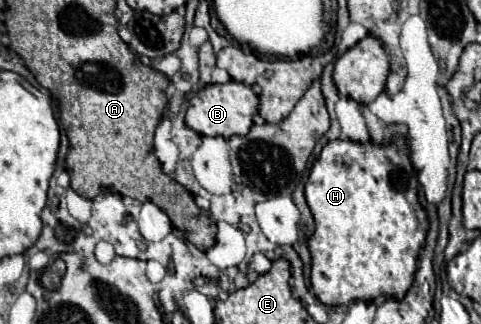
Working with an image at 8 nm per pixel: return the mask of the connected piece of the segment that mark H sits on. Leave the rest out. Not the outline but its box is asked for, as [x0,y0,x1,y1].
[305,140,429,308]

